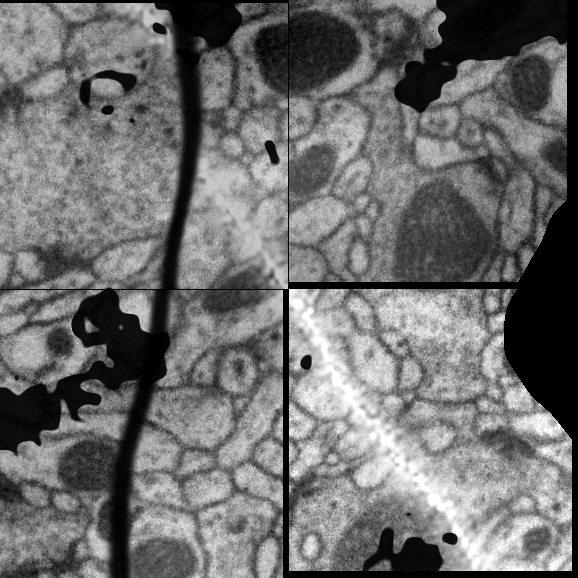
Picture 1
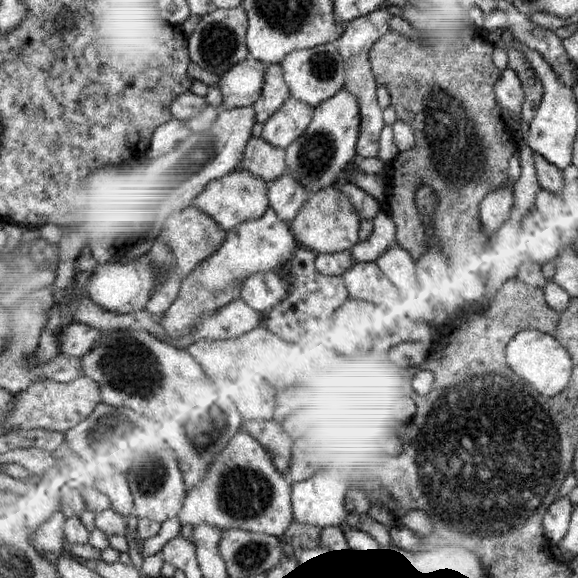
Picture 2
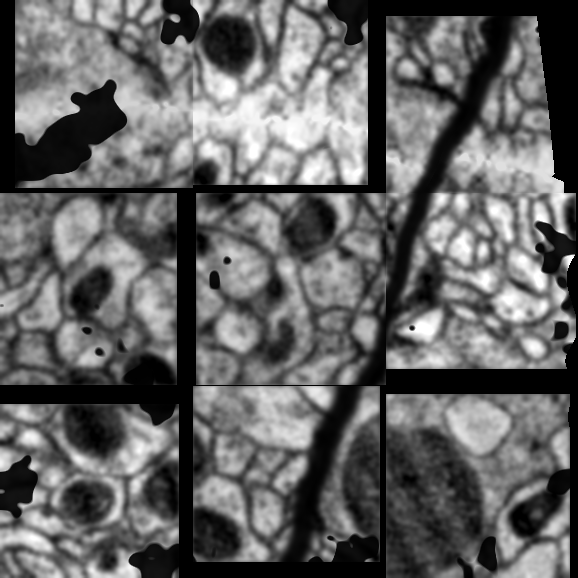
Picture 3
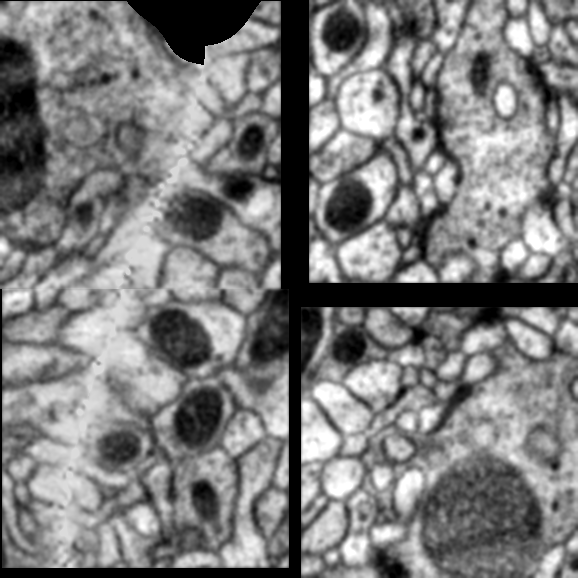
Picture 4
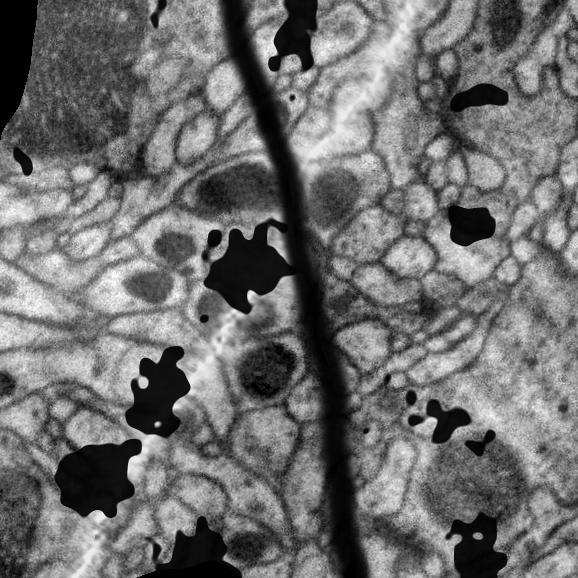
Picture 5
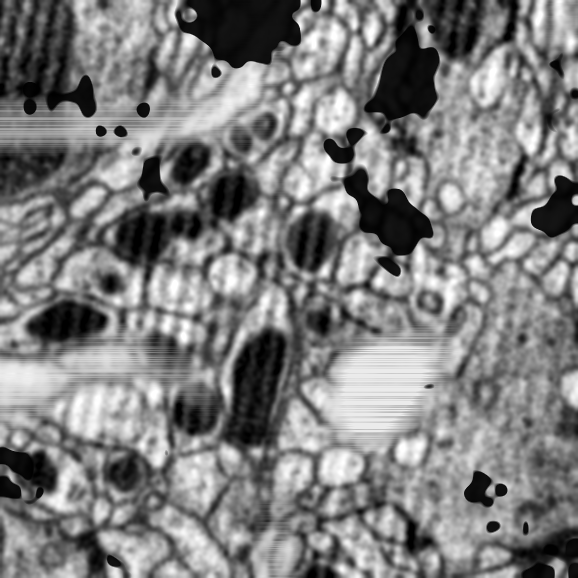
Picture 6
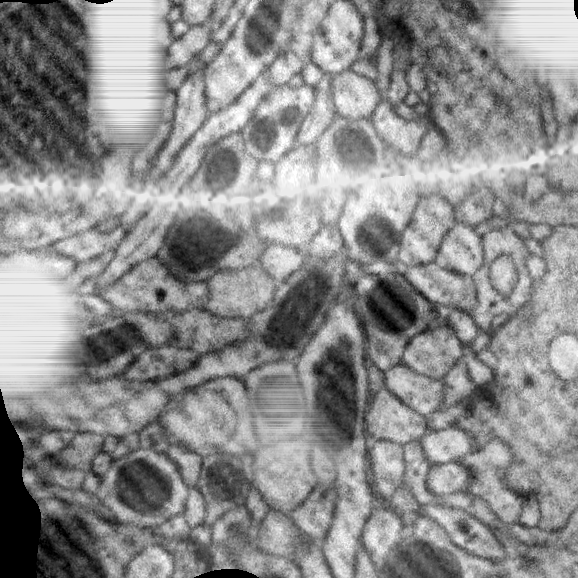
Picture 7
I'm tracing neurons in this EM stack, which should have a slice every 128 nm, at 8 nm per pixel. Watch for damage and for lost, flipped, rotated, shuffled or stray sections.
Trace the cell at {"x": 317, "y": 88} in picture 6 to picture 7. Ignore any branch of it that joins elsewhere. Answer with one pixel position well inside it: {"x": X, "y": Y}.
{"x": 324, "y": 111}

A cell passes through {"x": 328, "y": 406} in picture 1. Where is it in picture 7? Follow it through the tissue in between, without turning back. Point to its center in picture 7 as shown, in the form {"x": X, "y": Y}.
{"x": 434, "y": 353}

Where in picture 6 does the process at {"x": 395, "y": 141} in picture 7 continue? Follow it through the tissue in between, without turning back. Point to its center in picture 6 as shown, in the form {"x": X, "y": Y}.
{"x": 353, "y": 63}

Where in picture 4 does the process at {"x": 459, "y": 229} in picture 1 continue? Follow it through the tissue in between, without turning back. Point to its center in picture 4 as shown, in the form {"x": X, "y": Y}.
{"x": 504, "y": 163}

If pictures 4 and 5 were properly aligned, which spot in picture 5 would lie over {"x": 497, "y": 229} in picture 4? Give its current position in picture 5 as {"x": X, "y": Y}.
{"x": 511, "y": 219}

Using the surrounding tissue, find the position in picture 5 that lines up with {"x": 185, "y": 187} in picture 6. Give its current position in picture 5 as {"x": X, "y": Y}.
{"x": 255, "y": 151}

